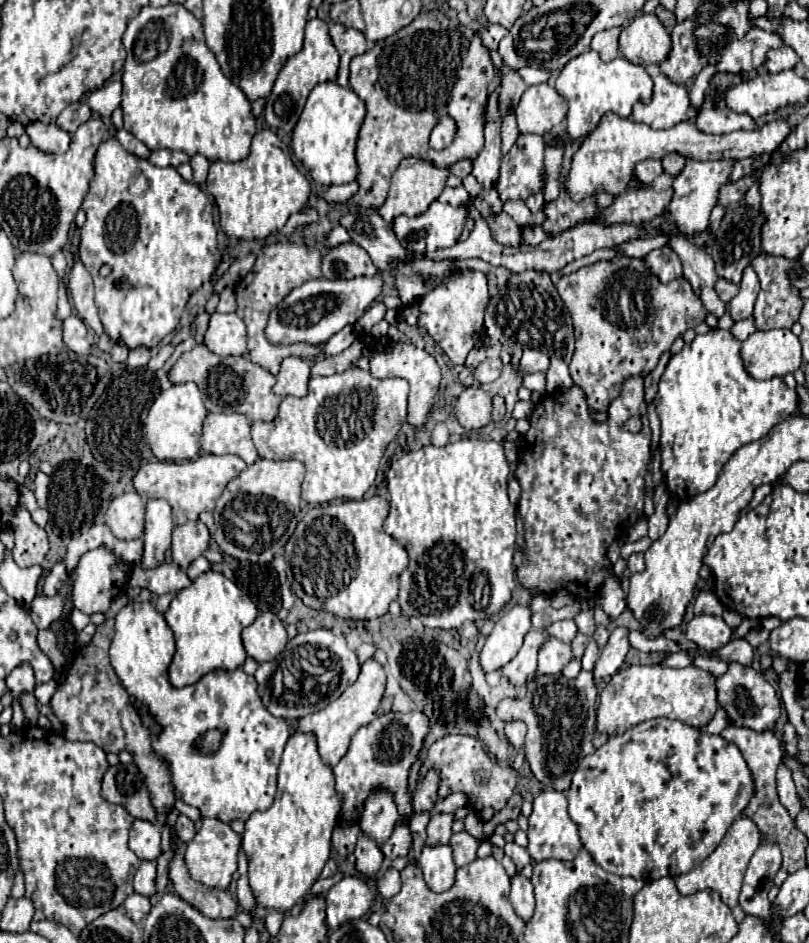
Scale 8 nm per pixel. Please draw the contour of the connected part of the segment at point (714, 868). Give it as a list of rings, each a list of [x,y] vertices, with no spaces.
[[[740,816],[726,832],[726,836],[722,838],[722,842],[718,844],[718,848],[700,864],[696,866],[692,872],[688,874],[682,874],[682,876],[676,876],[676,888],[682,896],[690,896],[690,894],[696,894],[700,890],[716,890],[722,900],[734,908],[738,904],[738,894],[740,894],[740,888],[742,888],[742,878],[744,878],[744,872],[748,868],[748,862],[752,858],[752,854],[756,852],[756,848],[760,846],[760,830],[756,828],[756,824],[748,818],[748,816]]]

